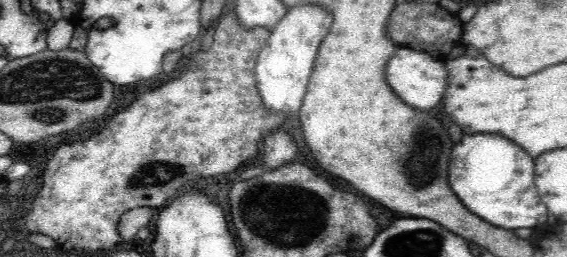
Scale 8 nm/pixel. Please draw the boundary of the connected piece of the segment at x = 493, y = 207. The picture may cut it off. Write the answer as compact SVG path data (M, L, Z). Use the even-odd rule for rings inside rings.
M471 134L463 136L449 162L451 192L463 202L467 210L483 218L485 222L505 228L533 228L545 230L551 226L547 204L535 186L535 160L511 140L497 134Z

